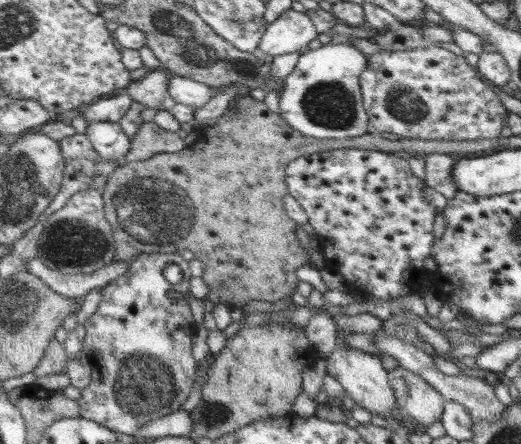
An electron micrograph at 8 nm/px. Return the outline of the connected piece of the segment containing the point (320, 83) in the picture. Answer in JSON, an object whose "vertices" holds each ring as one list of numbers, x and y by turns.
{"vertices":[[345,39,335,40,299,55,295,69,282,83,279,97,281,118,298,134,310,138,356,138,370,132,368,114,363,106,359,78,368,66,368,56]]}

